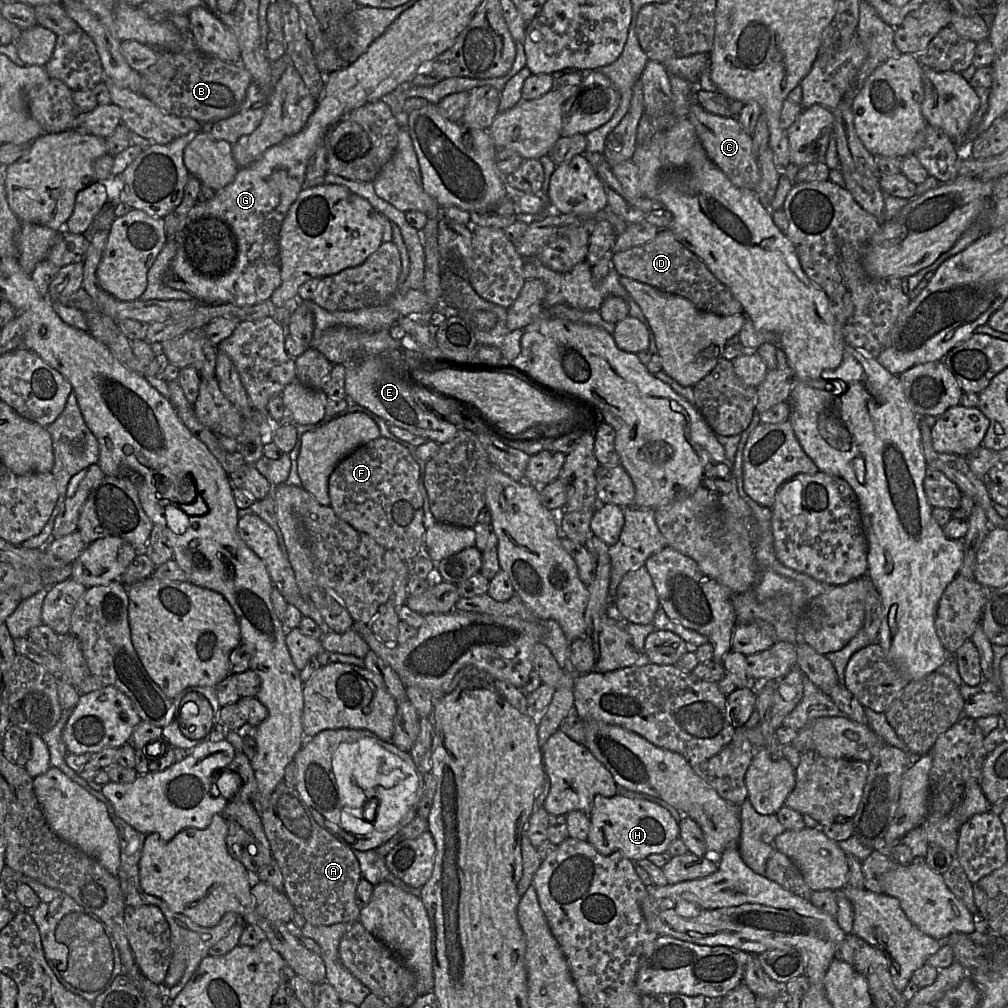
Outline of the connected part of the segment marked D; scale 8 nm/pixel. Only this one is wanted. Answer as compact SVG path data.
M659 229L655 238L646 244L612 253L611 264L620 276L682 296L690 300L700 311L720 316L743 313L742 305L730 290L715 277L696 254L676 238L670 229Z

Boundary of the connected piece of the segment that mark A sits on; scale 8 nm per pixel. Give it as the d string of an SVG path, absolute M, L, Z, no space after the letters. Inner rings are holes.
M281 782L260 819L272 857L281 870L283 891L297 914L312 925L359 921L361 909L356 903L356 889L362 878L359 861L347 844L316 823L296 789Z

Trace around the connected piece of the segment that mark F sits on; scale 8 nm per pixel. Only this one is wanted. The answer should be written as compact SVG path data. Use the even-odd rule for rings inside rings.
M380 436L361 445L337 464L328 482L330 507L341 520L412 564L424 552L426 532L419 476L420 467L409 450Z

